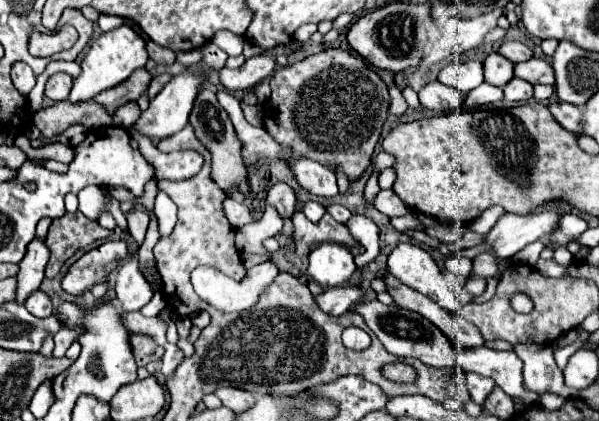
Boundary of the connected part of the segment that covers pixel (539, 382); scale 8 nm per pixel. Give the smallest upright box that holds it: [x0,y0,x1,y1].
[514,343,578,399]

